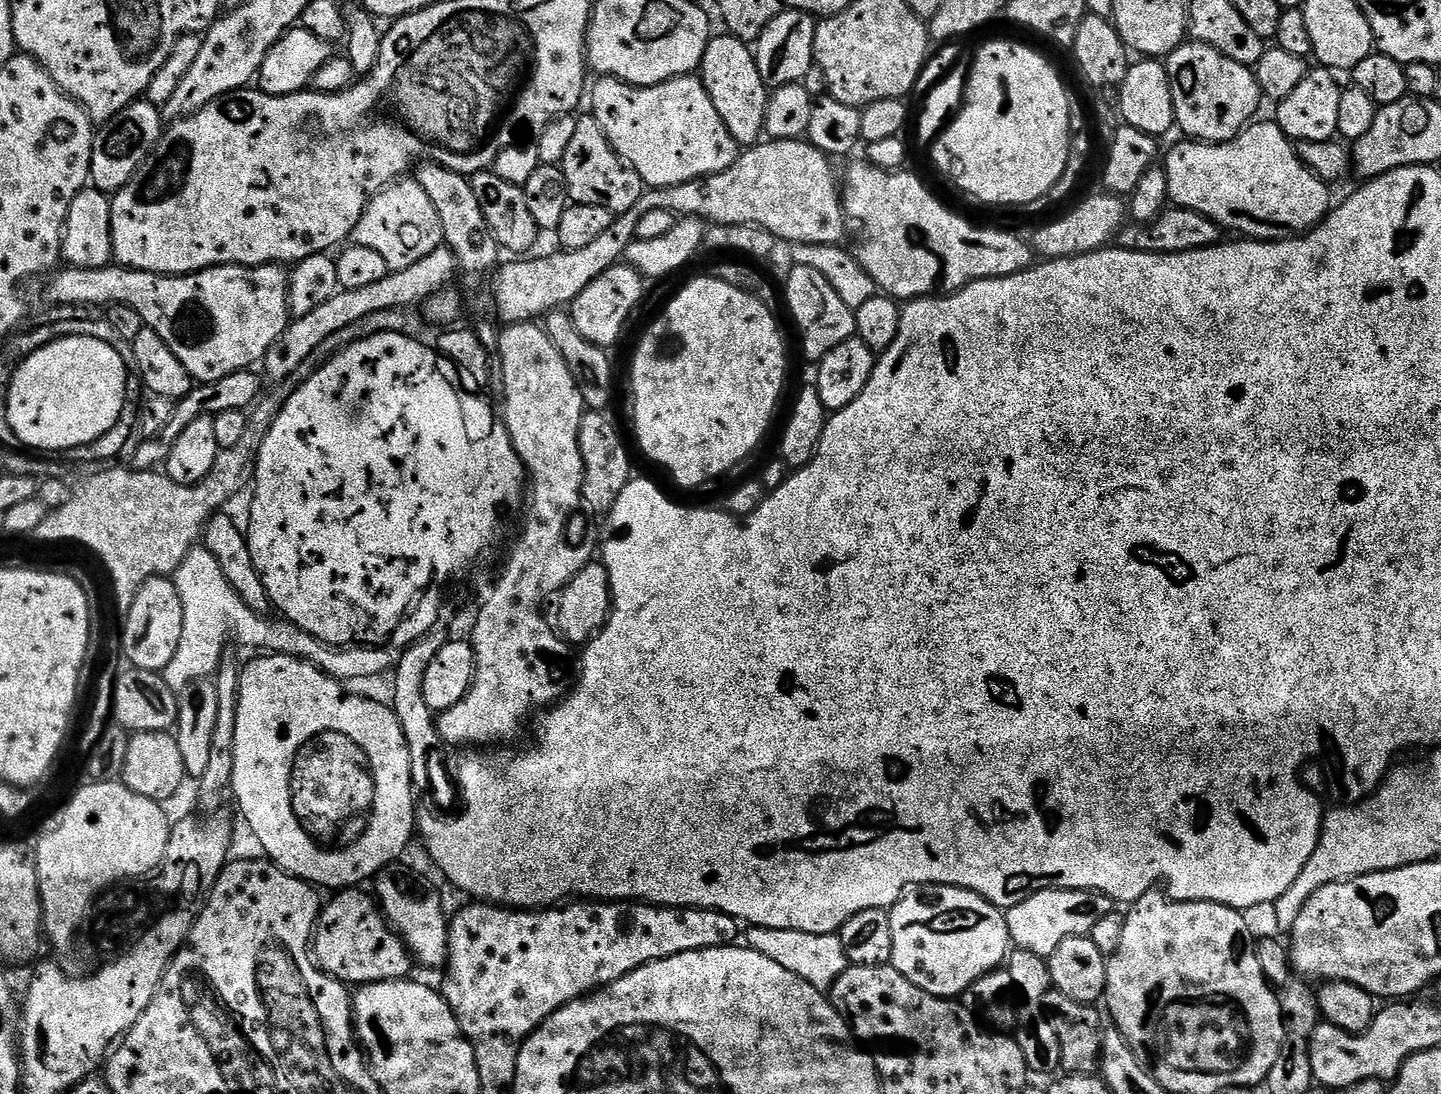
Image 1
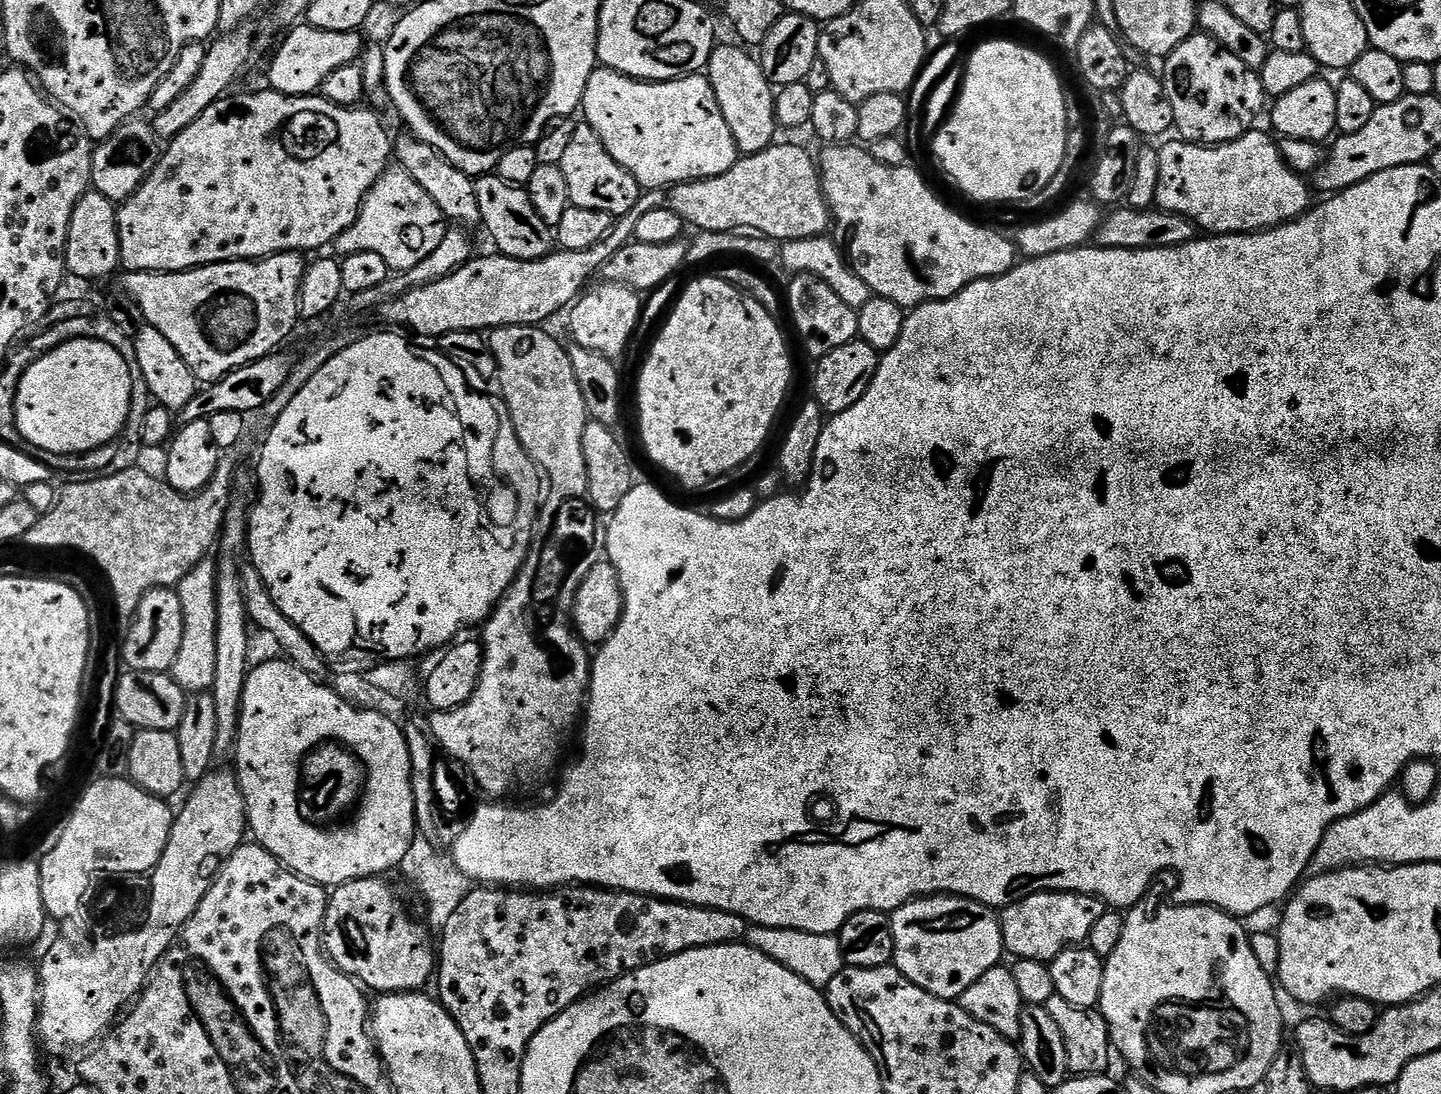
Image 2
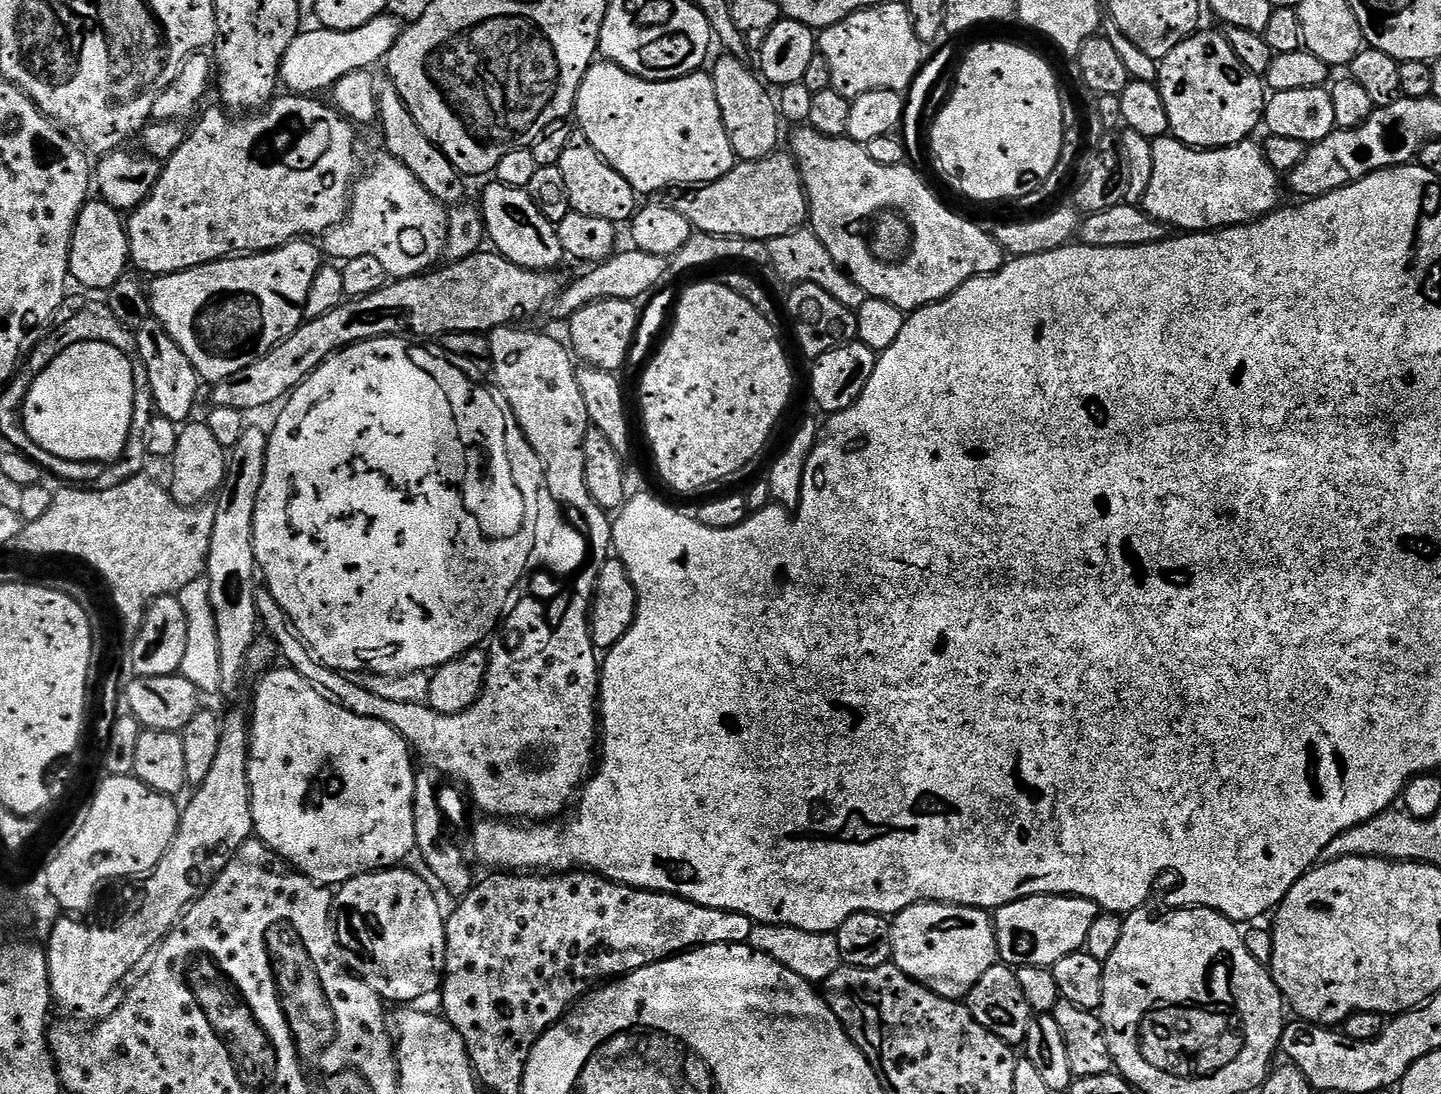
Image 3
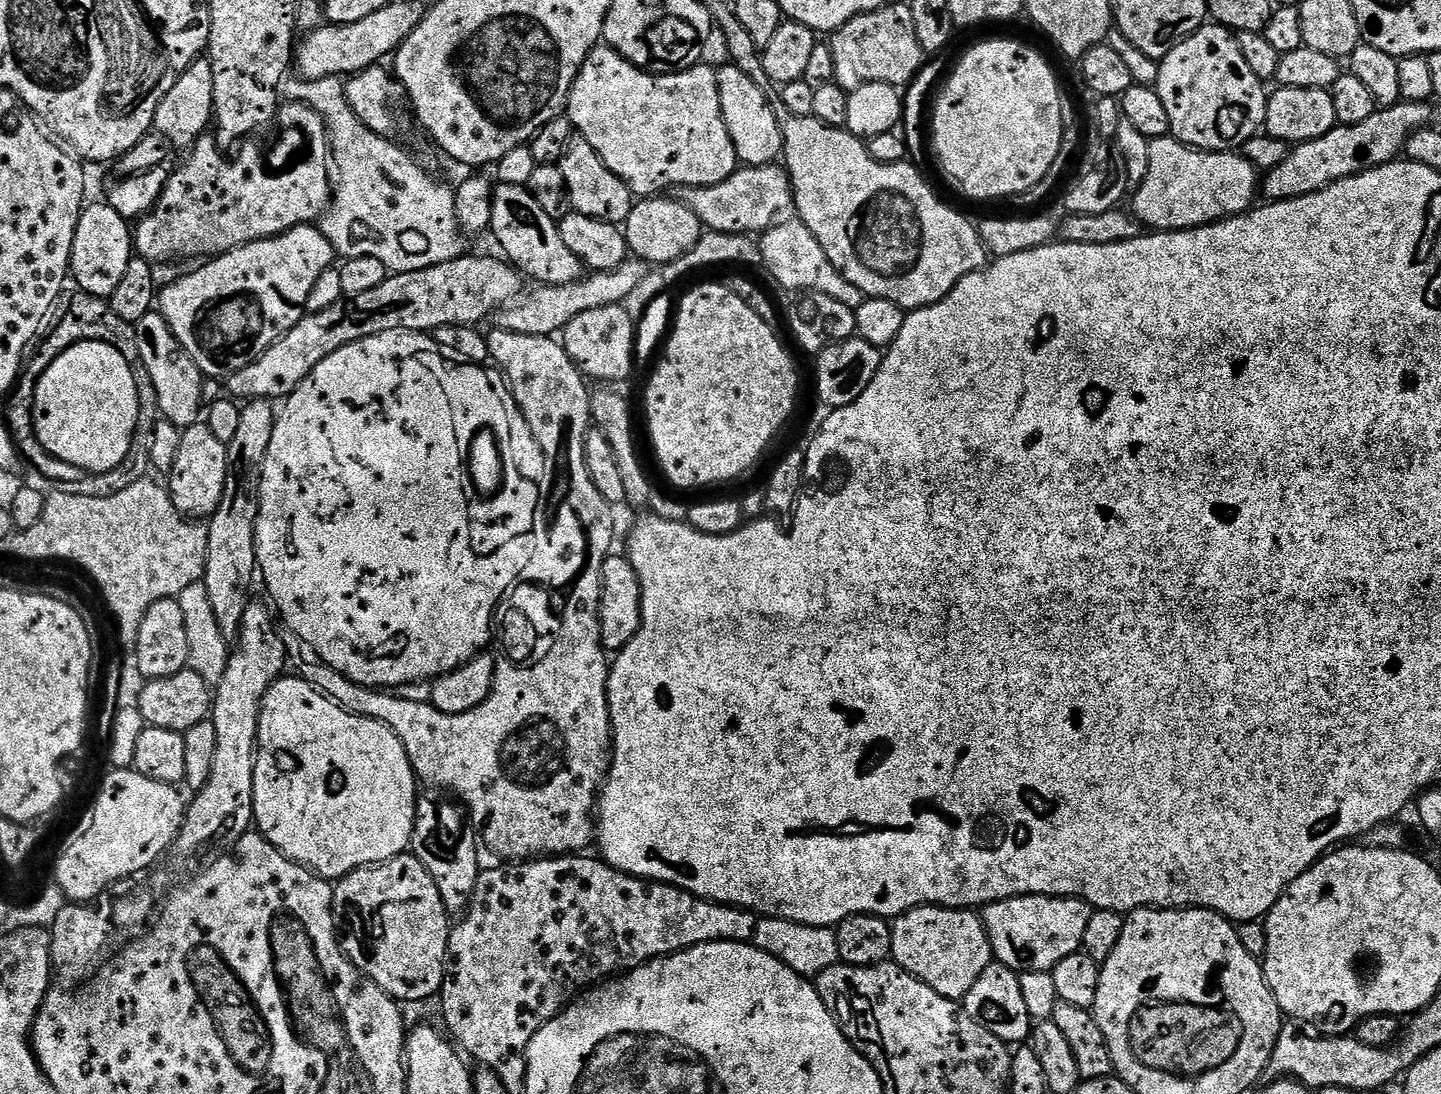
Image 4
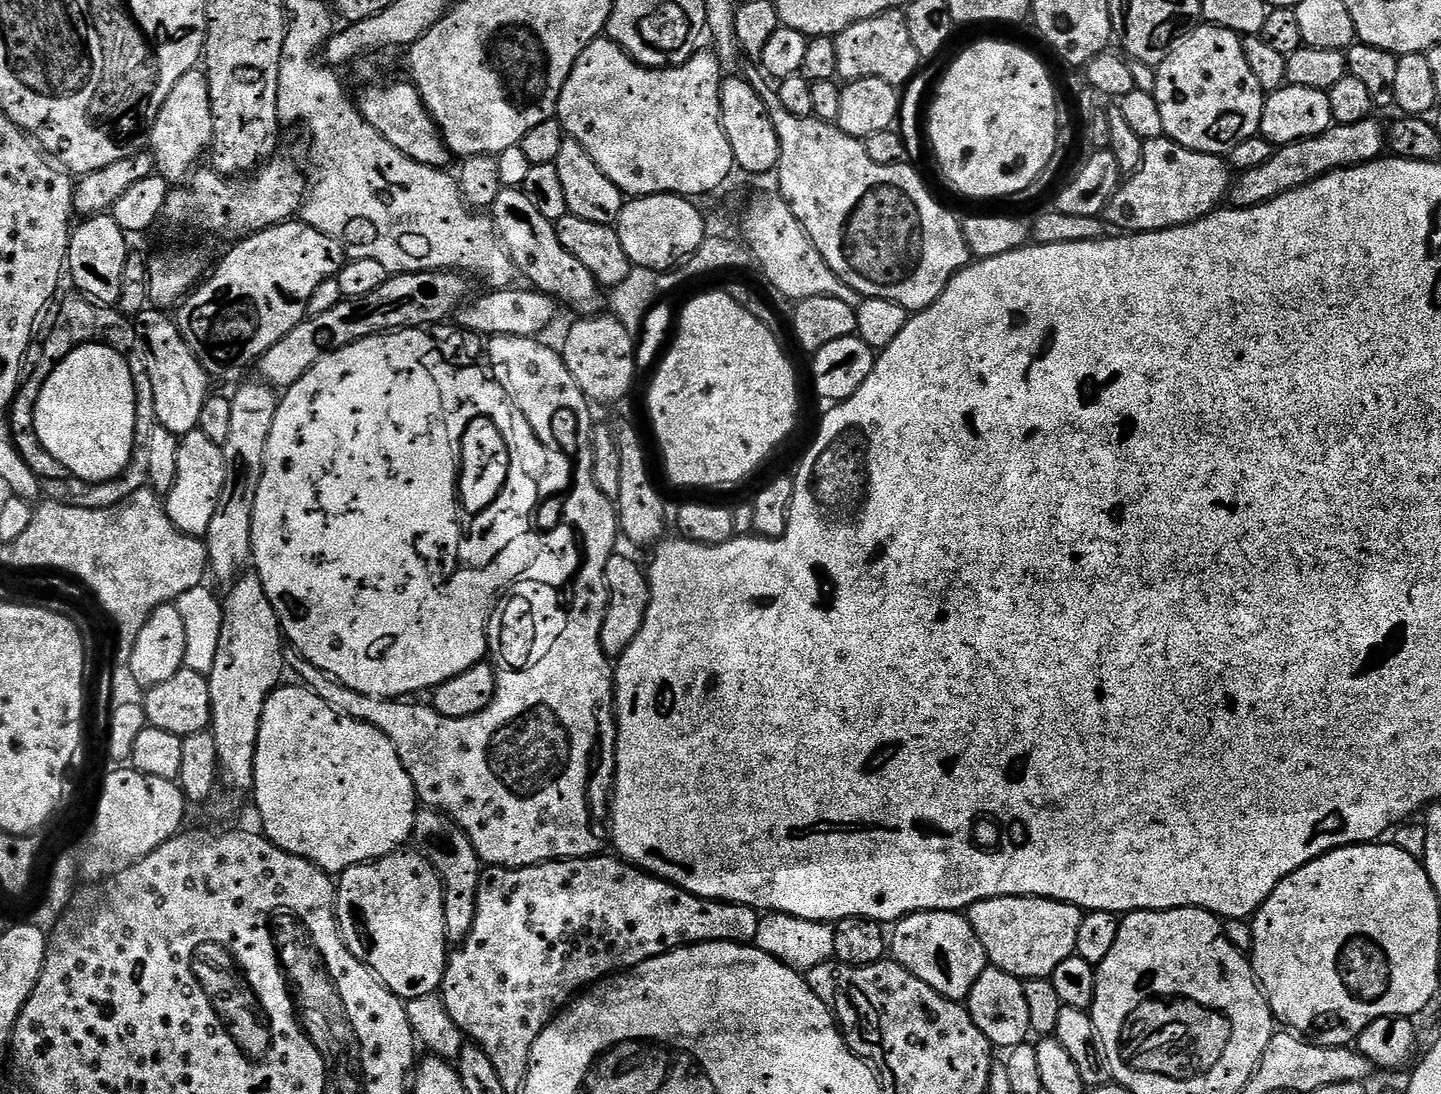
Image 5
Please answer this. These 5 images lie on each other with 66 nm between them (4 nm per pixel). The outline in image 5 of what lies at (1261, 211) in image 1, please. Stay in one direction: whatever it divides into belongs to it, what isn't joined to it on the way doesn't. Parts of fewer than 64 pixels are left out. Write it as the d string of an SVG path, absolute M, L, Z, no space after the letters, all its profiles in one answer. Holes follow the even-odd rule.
M1167 138L1150 140L1144 145L1144 163L1121 183L1102 216L1124 234L1177 228L1217 211L1225 203L1233 180L1221 157L1183 148Z

